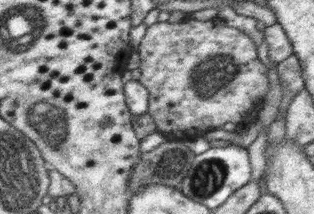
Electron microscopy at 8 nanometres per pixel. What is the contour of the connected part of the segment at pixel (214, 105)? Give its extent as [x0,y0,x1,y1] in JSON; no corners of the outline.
[137,17,269,138]

